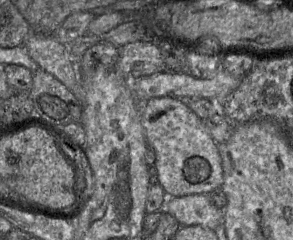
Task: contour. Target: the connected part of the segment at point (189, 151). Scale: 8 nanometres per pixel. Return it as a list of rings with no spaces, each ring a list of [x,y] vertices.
[[[171,97],[151,98],[141,105],[141,124],[148,146],[154,149],[158,183],[168,197],[209,194],[223,184],[218,144],[201,120],[186,104]]]

